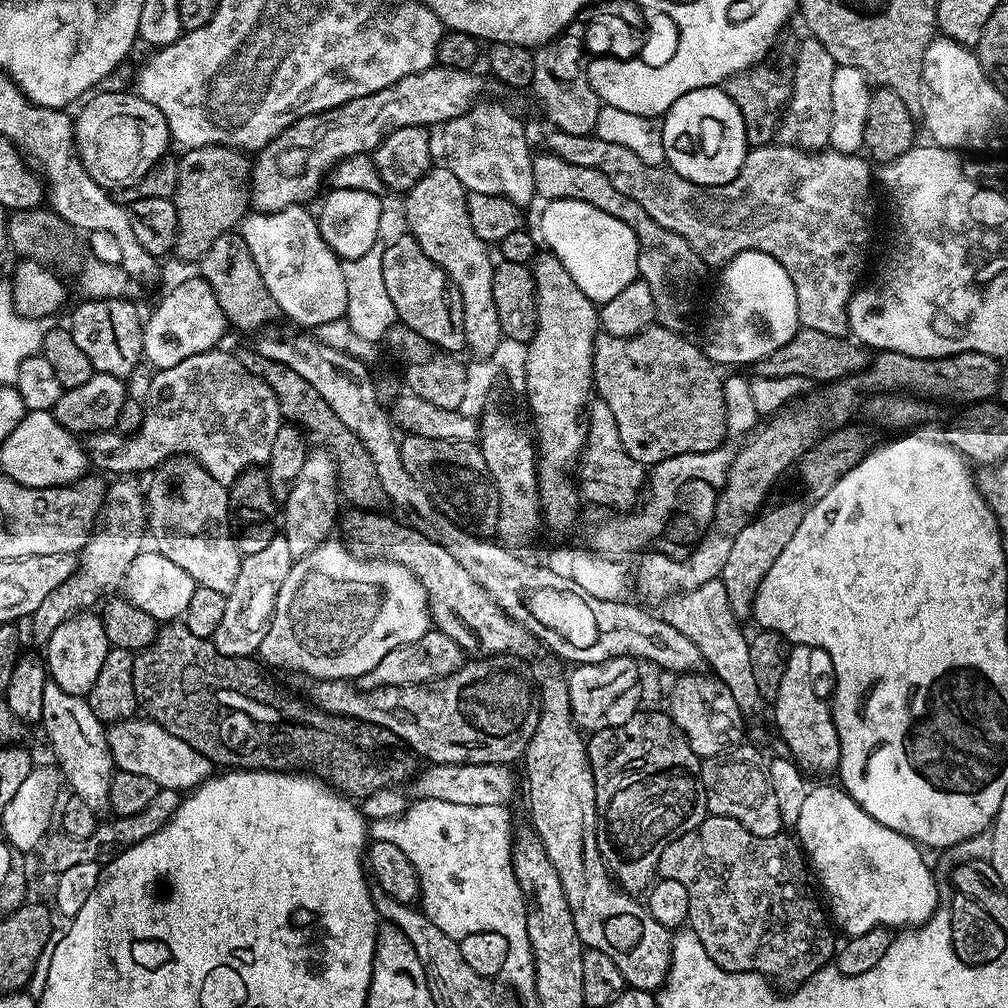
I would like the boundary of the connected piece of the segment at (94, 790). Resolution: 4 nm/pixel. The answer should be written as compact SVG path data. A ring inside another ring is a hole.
M45 683L42 690L42 718L39 723L48 735L48 744L56 755L55 763L67 787L68 784L72 787L71 795L82 798L82 802L90 805L90 810L103 813L108 808L114 765L105 736L105 725L96 717L94 710L90 710L87 699L70 694L54 683Z

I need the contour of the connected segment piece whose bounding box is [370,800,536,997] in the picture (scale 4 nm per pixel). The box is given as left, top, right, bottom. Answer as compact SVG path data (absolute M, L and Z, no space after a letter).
M416 800L409 803L401 816L389 820L373 820L370 832L377 840L394 842L414 862L420 879L422 910L442 930L458 942L475 932L497 932L506 938L506 962L502 962L500 976L510 987L522 995L531 997L536 990L535 956L527 936L527 918L530 911L526 895L516 881L512 868L514 839L512 840L512 816L505 805L458 806L458 802Z

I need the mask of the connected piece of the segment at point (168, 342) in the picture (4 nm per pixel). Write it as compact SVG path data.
M195 279L184 280L177 288L170 289L153 310L152 317L143 321L143 359L153 369L178 366L178 362L186 362L186 358L194 354L208 352L221 343L219 340L223 338L224 331L229 331L228 317L224 315L222 306L218 306L214 290L210 290L207 280Z

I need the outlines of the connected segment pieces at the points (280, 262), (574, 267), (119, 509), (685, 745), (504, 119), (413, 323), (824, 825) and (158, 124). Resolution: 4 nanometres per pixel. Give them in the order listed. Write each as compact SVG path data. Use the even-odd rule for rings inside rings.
M292 204L277 212L253 211L245 215L238 231L281 313L314 330L326 322L345 319L348 299L343 263L326 246L317 217L308 210L303 204Z
M550 200L543 207L539 239L548 243L547 251L561 260L566 273L594 305L610 302L638 279L638 238L626 222L618 222L618 218L577 200Z
M116 478L113 484L109 483L107 485L105 494L104 494L104 506L102 509L102 515L98 520L98 527L93 531L92 536L86 542L86 546L81 548L78 553L78 563L76 565L76 569L74 570L74 574L70 574L70 578L66 578L66 582L62 582L62 586L57 586L49 596L41 604L38 606L38 610L34 610L30 617L30 623L32 623L32 640L36 644L40 644L40 646L47 646L50 642L50 638L54 634L54 630L58 630L58 626L62 626L62 622L66 622L71 616L75 616L83 610L92 610L95 609L95 604L99 605L101 601L105 599L109 594L115 593L117 589L123 585L124 576L127 573L128 568L130 568L130 564L134 561L134 558L139 556L140 552L145 551L146 548L146 533L148 532L148 509L146 507L146 496L142 491L142 484L140 488L139 479L136 478Z
M664 710L635 712L622 726L604 726L591 736L588 764L596 783L598 850L613 881L640 894L653 883L662 850L709 815L700 781L702 760L690 750L690 742Z
M480 100L464 115L446 122L442 131L444 166L462 182L465 191L504 196L519 208L526 207L526 204L535 199L533 153L528 146L528 136L519 118L510 113L504 105Z
M403 234L397 238L393 244L385 243L382 254L382 279L386 282L386 290L390 294L390 302L394 302L394 310L399 323L416 333L421 341L429 340L433 344L433 349L439 350L444 354L457 354L467 349L466 326L462 326L462 302L460 295L456 293L456 287L448 281L448 275L426 254L422 254L422 246L410 234Z
M809 787L806 802L802 802L798 822L794 825L795 839L806 853L807 863L815 879L816 876L820 879L820 884L828 895L826 904L830 909L831 919L838 925L839 931L844 931L845 937L848 938L874 932L885 926L892 930L900 930L905 926L924 924L934 914L938 899L936 880L924 861L925 853L921 845L890 830L890 826L882 826L882 822L870 818L870 814L866 814L866 810L862 810L843 787L835 787Z
M135 91L99 92L80 113L75 113L76 152L86 174L90 174L98 186L109 190L129 188L169 151L168 123L158 106L146 102L146 98L136 95Z

